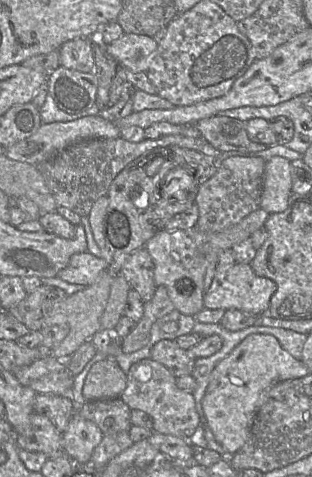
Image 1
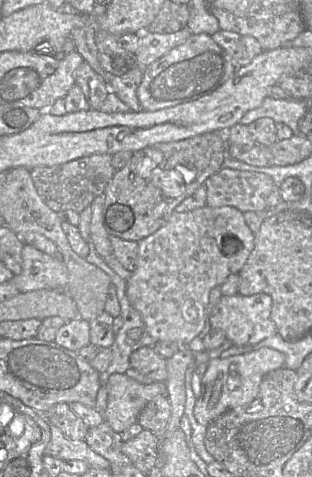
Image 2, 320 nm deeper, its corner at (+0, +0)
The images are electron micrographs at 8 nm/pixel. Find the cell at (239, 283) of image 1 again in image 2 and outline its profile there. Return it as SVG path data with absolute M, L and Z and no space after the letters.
M259 293L252 296L223 296L215 305L210 316L211 328L221 330L235 346L248 346L259 343L277 333L271 320L272 299L268 294Z

